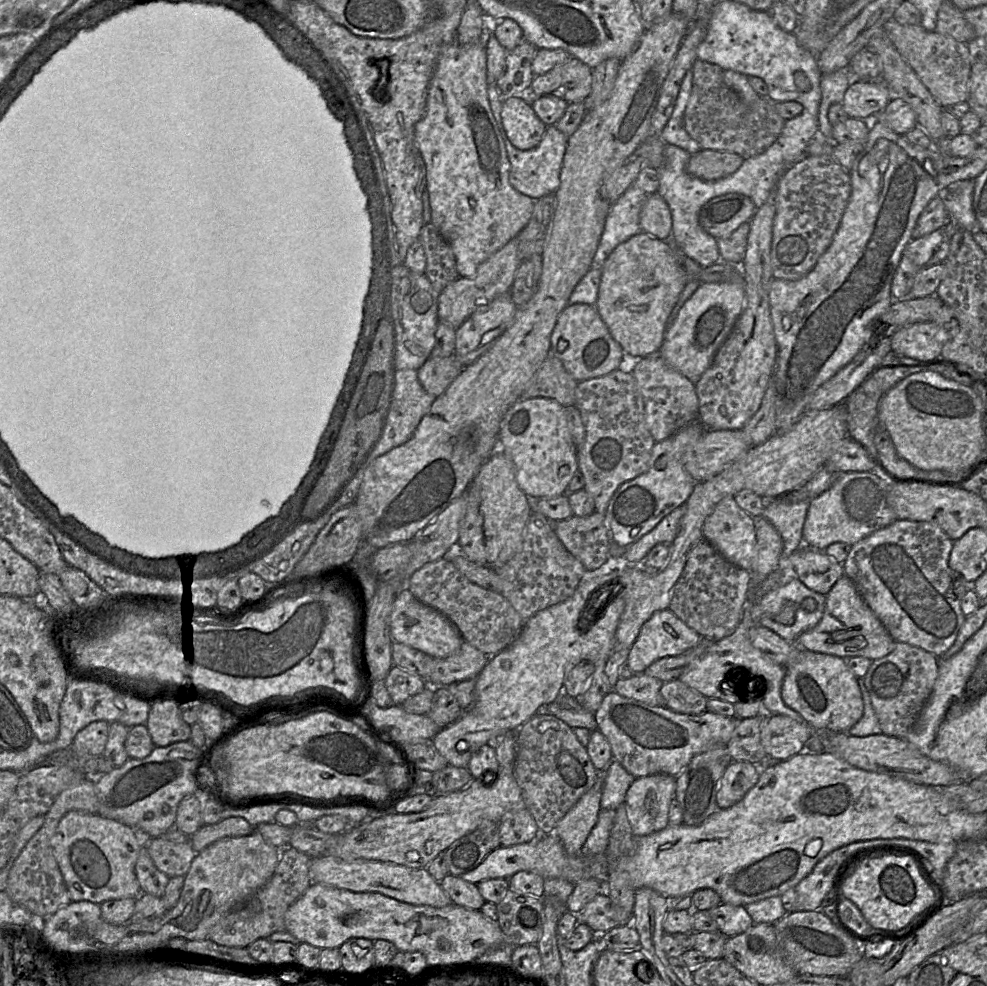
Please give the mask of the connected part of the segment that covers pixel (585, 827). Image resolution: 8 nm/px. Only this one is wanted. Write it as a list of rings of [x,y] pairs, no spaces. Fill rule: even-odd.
[[[607,769],[598,771],[595,784],[560,819],[554,833],[570,856],[581,855],[581,849],[598,821]]]

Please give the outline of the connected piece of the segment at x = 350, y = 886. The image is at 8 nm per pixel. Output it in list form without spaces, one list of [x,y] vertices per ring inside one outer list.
[[[333,856],[311,857],[310,877],[312,883],[320,883],[352,892],[376,892],[400,902],[413,905],[428,905],[442,908],[450,905],[451,899],[426,868],[406,866],[374,860],[343,860]]]

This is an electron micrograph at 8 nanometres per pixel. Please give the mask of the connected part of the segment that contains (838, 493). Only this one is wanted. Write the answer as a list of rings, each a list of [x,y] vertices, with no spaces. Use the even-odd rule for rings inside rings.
[[[871,472],[835,474],[835,481],[822,494],[814,497],[803,527],[803,542],[813,549],[824,551],[833,543],[854,545],[873,532],[897,519],[886,501],[891,481]]]

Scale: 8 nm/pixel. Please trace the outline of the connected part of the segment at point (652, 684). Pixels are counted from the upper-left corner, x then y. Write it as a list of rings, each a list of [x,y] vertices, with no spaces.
[[[634,674],[628,679],[619,679],[613,691],[619,695],[643,702],[650,706],[664,706],[661,688],[664,682],[645,674]]]

